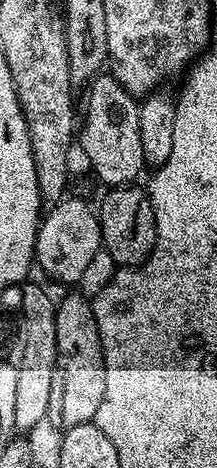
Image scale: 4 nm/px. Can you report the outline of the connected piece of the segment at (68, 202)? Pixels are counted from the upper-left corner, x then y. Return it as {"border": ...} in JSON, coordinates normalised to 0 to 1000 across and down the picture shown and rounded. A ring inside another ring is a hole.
{"border":[[[304,419],[240,442],[226,459],[212,455],[184,468],[171,485],[171,532],[161,536],[161,560],[226,594],[263,603],[355,603],[410,577],[410,566],[447,551],[447,541],[470,541],[465,524],[465,470],[442,447],[429,449],[373,423]]]}

